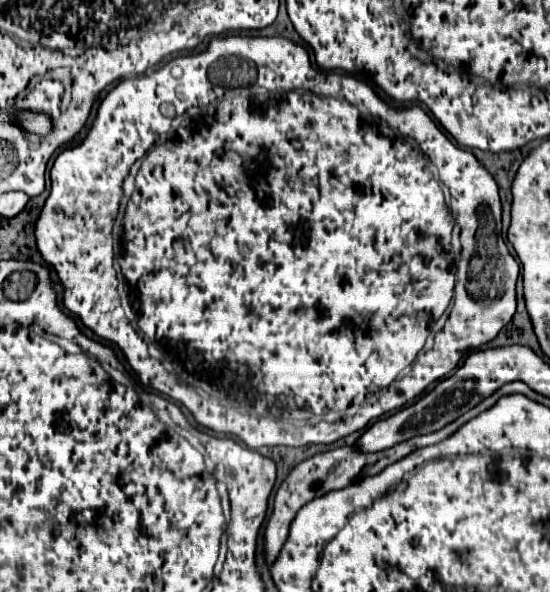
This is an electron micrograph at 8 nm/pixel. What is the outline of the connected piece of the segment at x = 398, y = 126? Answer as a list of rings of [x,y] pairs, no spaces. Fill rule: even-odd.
[[[247,36],[213,38],[205,52],[175,58],[151,74],[143,74],[119,82],[103,98],[87,138],[79,146],[59,154],[59,158],[55,160],[51,168],[49,196],[51,198],[45,202],[41,216],[35,224],[35,236],[37,236],[39,252],[43,254],[45,262],[57,270],[59,280],[65,288],[63,292],[65,308],[77,314],[83,320],[83,324],[91,328],[99,338],[119,346],[129,366],[133,368],[135,374],[139,374],[139,380],[145,386],[165,392],[173,400],[185,404],[189,412],[193,412],[199,424],[215,432],[239,436],[249,448],[331,444],[351,432],[363,430],[371,420],[377,420],[379,416],[387,414],[393,408],[405,406],[409,400],[421,396],[429,384],[451,374],[461,362],[461,356],[493,340],[501,332],[501,328],[511,322],[517,306],[515,284],[519,276],[519,264],[509,254],[501,236],[501,198],[493,176],[479,164],[479,160],[471,152],[455,146],[419,106],[395,108],[391,104],[385,104],[369,84],[353,76],[315,70],[309,62],[307,50],[287,38],[247,38]],[[167,104],[175,110],[173,116],[167,114]],[[143,156],[145,160],[137,176],[137,188],[129,200],[127,214],[123,218],[125,236],[123,236],[123,254],[119,264],[129,284],[129,300],[139,328],[149,338],[149,342],[157,346],[173,346],[161,350],[167,356],[171,356],[175,364],[181,366],[179,372],[167,372],[167,368],[163,368],[163,362],[149,354],[147,342],[131,326],[131,320],[125,316],[125,310],[121,308],[119,281],[113,267],[115,257],[113,226],[123,198],[123,182],[129,176],[129,168],[133,166],[133,162],[137,162]],[[429,162],[433,162],[433,166],[437,168],[439,180],[433,178],[429,170]],[[439,182],[443,182],[449,188],[451,206],[447,206]],[[453,224],[461,228],[461,260],[457,272],[451,254]],[[451,296],[453,296],[453,304],[447,322],[435,334],[433,348],[421,352],[431,332],[431,324],[447,310]]]

